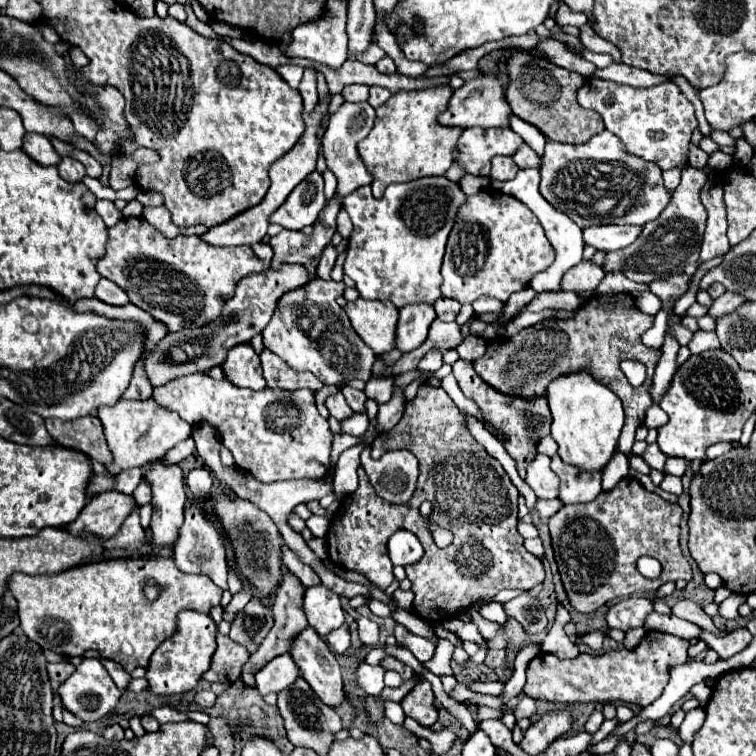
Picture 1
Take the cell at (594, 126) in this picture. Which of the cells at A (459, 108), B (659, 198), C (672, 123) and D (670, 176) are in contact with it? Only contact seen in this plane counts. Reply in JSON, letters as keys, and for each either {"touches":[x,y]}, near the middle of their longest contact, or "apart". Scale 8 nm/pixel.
{"A":{"touches":[506,83]},"B":{"touches":[575,144]},"C":{"touches":[589,108]},"D":"apart"}

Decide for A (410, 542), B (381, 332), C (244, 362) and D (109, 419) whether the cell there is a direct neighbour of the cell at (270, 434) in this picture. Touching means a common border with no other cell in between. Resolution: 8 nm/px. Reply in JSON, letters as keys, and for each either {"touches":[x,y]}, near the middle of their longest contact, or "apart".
{"A":"apart","B":"apart","C":{"touches":[244,387]},"D":{"touches":[172,410]}}

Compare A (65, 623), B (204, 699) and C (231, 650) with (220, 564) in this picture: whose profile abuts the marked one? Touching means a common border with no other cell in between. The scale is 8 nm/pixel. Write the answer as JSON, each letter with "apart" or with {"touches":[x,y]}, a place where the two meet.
{"A":{"touches":[195,573]},"B":"apart","C":"apart"}

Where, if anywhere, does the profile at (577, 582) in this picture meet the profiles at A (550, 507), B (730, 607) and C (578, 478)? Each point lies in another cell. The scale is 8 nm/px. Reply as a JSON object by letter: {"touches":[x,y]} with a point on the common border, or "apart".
{"A":{"touches":[557,510]},"B":"apart","C":{"touches":[584,502]}}

